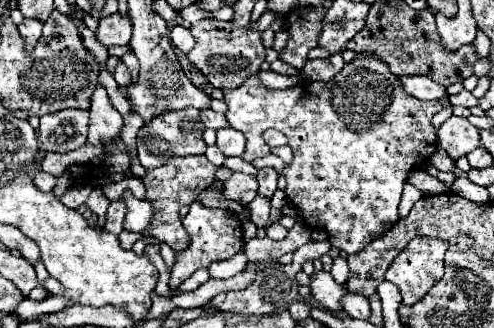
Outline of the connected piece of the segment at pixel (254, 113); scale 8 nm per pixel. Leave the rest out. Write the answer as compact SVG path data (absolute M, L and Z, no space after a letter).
M356 55L356 59L352 63L346 63L344 69L328 83L318 83L318 81L308 81L308 79L302 79L296 87L290 87L290 89L284 89L284 91L276 91L276 89L268 89L264 87L258 77L250 77L244 81L242 87L238 89L228 89L224 91L224 101L228 105L228 111L226 111L226 119L230 123L230 127L242 131L248 139L248 145L246 145L246 151L242 155L242 159L249 163L252 163L255 158L261 158L266 156L270 152L270 147L267 143L264 143L262 139L262 133L270 127L282 131L286 137L288 137L288 145L292 147L292 153L294 153L294 159L290 165L284 167L284 177L286 177L286 197L288 197L288 203L298 207L300 209L300 217L302 221L308 223L308 227L312 229L324 229L328 235L330 235L330 243L342 251L346 251L348 255L350 253L358 253L360 249L364 249L368 245L368 241L380 237L384 233L384 223L386 221L392 221L396 223L398 221L398 203L400 203L400 195L402 195L402 187L406 185L406 179L408 175L412 173L412 169L416 167L422 167L428 163L428 157L430 153L434 151L436 145L436 131L432 127L432 117L442 109L440 101L418 101L418 99L412 99L402 87L400 87L400 81L396 75L392 75L388 71L388 65L380 59L376 59L374 55Z

